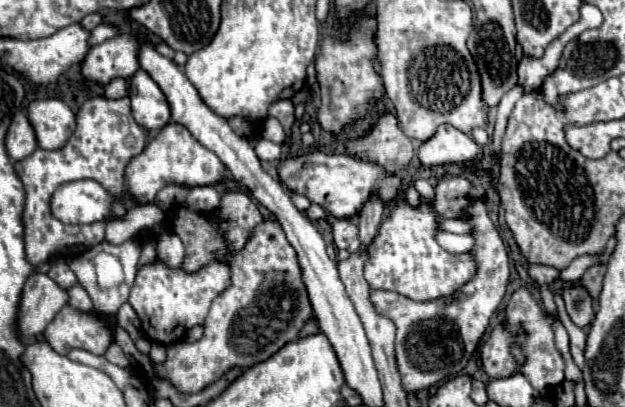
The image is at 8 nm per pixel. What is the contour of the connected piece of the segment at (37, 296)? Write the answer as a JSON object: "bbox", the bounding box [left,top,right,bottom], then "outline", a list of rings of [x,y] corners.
{"bbox":[19,273,69,339],"outline":[[[35,273],[27,279],[19,307],[19,331],[25,339],[41,337],[57,311],[67,303],[69,293],[57,287],[45,273]]]}

